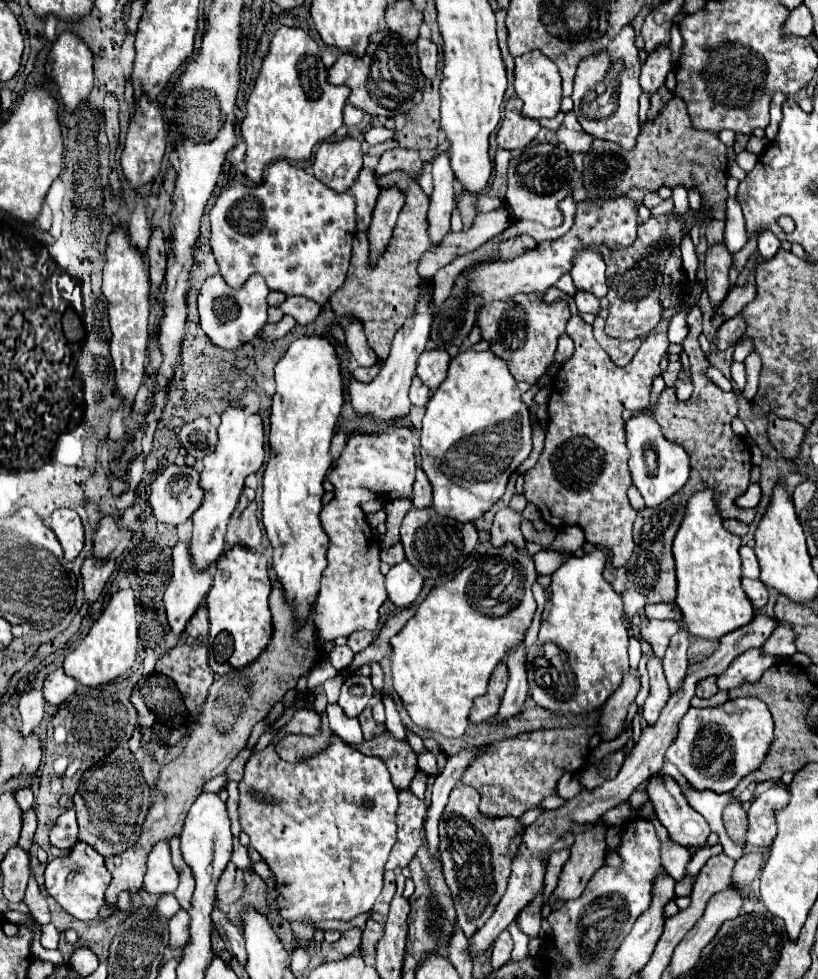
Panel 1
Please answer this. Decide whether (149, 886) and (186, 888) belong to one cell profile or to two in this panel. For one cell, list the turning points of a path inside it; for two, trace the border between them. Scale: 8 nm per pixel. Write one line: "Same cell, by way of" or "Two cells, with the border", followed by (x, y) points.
Two cells, with the border (168, 841), (171, 850), (171, 861), (174, 865), (174, 868), (176, 868), (176, 870), (178, 871), (180, 879), (180, 885), (174, 893)

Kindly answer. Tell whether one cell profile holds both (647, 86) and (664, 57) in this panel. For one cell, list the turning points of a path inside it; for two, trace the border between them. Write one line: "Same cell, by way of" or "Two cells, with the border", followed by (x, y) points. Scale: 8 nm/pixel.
Same cell, by way of (654, 86)

